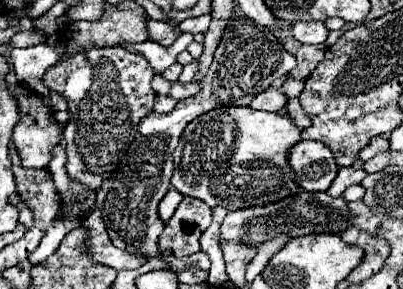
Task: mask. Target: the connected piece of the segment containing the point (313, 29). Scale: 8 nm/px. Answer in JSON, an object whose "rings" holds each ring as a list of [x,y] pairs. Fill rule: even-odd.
{"rings":[[[297,21],[293,23],[293,37],[299,43],[325,43],[329,29],[325,27],[323,21]]]}

